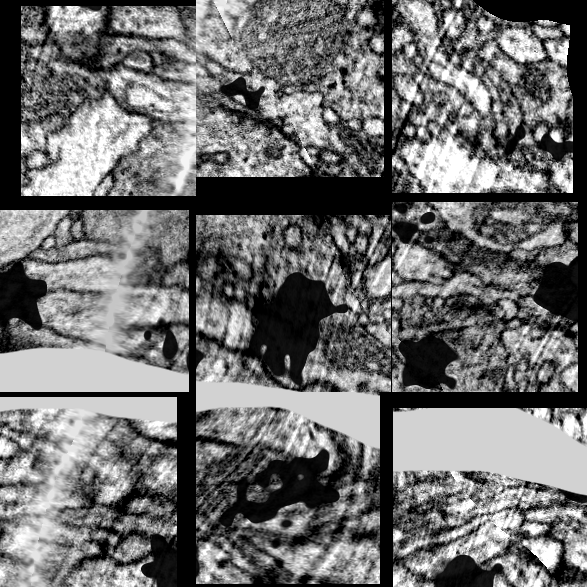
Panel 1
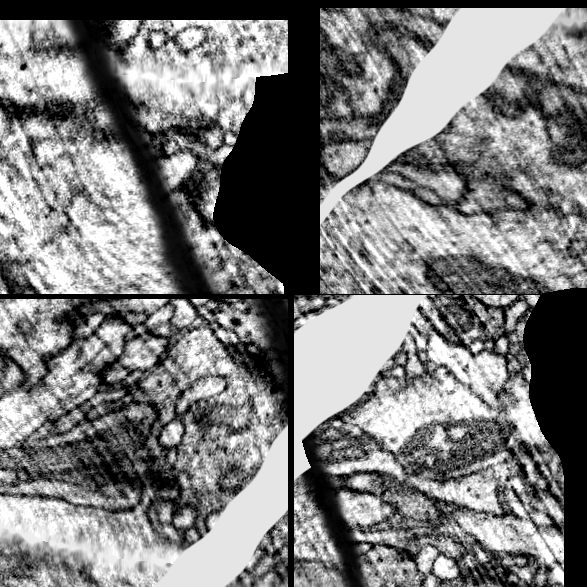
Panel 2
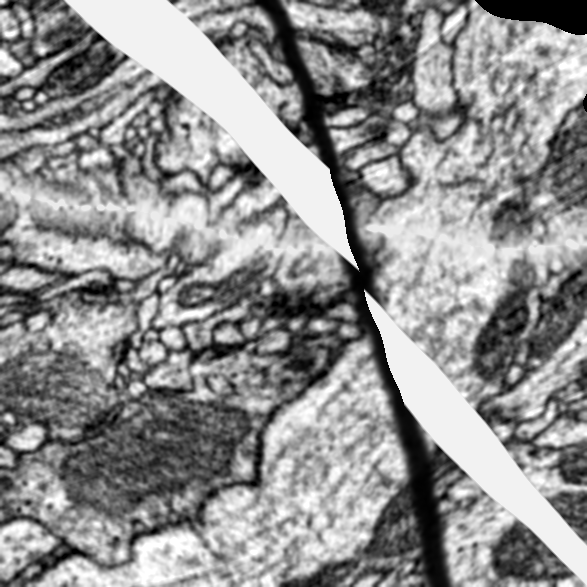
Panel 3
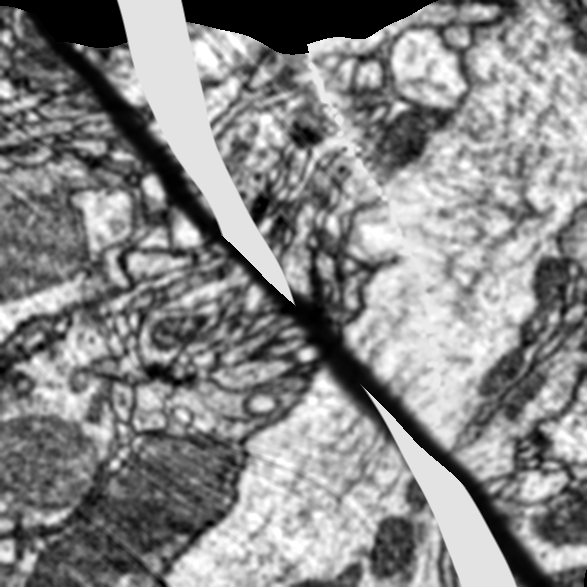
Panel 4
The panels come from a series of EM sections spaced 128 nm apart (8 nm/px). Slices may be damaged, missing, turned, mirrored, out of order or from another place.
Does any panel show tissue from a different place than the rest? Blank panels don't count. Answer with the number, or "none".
none

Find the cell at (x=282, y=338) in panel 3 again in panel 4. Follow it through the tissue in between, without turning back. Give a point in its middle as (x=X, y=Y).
(x=242, y=377)

